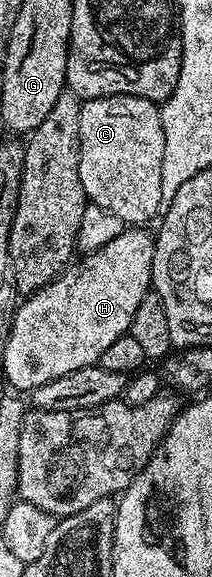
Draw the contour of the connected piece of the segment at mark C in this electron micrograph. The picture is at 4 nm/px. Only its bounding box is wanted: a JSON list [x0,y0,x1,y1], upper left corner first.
[78,97,166,226]

